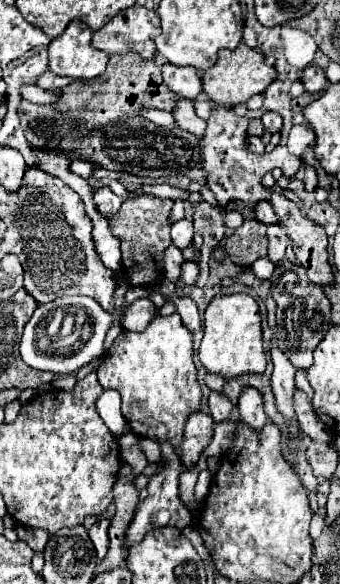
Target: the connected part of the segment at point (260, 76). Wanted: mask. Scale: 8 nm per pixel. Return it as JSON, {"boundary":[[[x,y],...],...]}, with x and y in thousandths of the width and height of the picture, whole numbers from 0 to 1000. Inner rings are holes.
{"boundary":[[[706,74],[688,87],[671,87],[671,84],[653,84],[641,91],[641,104],[635,111],[606,122],[594,128],[594,146],[600,146],[600,156],[612,159],[618,173],[641,176],[641,180],[671,180],[671,183],[688,183],[688,180],[706,180],[706,176],[724,176],[741,163],[759,163],[759,159],[776,159],[782,149],[818,132],[812,118],[782,111],[776,104],[776,94],[753,84],[735,84],[724,74]]]}

